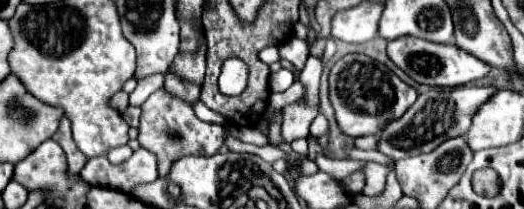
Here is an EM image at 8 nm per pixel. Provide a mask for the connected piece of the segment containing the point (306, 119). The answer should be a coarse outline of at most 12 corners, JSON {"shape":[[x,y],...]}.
{"shape":[[306,104],[286,106],[282,142],[308,138],[310,122],[320,108]]}

